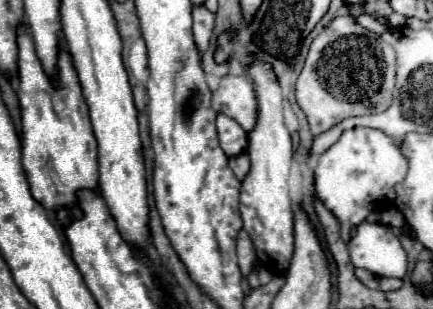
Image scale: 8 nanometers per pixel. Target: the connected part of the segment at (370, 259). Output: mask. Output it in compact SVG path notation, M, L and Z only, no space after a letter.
M360 223L356 235L348 241L348 251L354 267L368 269L376 277L402 279L406 275L406 251L388 225Z

